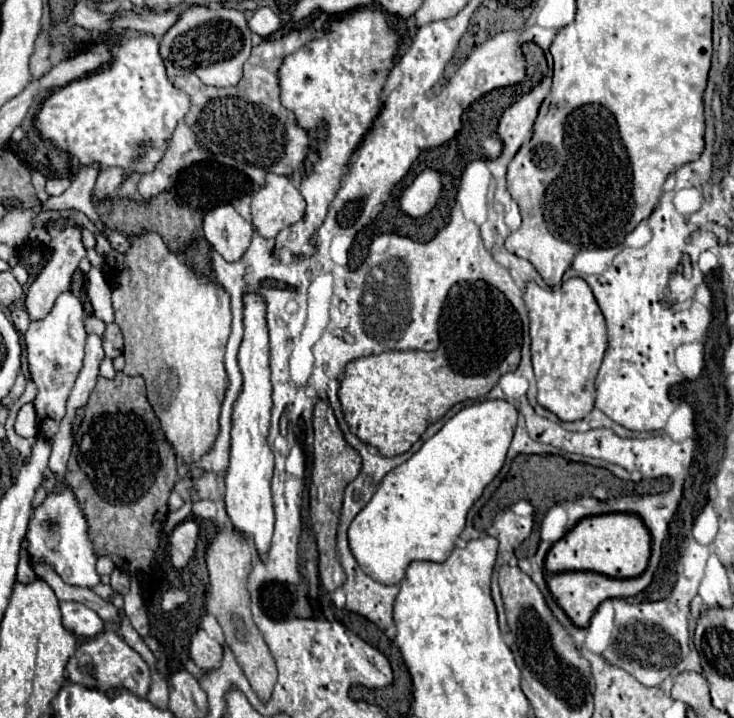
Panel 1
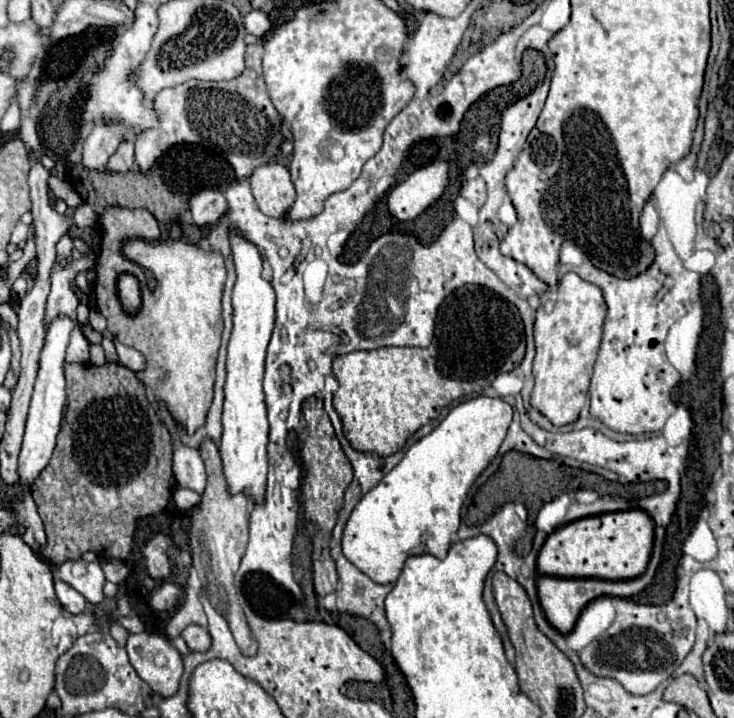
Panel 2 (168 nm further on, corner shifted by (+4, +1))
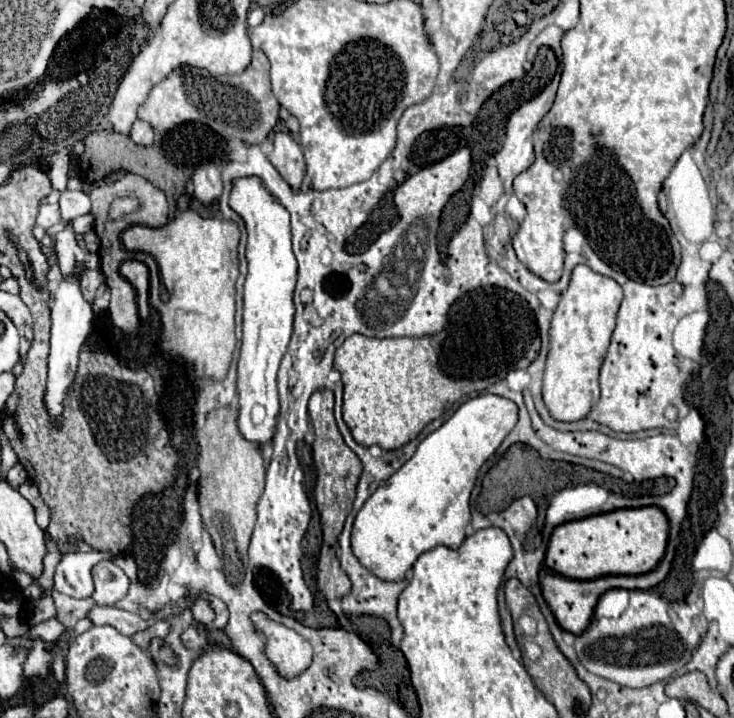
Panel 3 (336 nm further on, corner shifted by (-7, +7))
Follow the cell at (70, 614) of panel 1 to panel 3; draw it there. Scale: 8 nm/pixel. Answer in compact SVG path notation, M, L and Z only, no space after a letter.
M89 552L89 554L65 554L57 564L53 588L71 598L91 598L91 566L99 560L114 560L108 552Z

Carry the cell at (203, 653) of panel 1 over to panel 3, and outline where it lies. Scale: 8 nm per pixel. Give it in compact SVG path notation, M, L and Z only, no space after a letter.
M197 600L197 602L193 604L191 612L193 612L193 620L195 620L199 626L205 626L205 628L207 628L207 626L213 624L215 614L213 614L213 608L209 606L209 602L205 602L205 600Z

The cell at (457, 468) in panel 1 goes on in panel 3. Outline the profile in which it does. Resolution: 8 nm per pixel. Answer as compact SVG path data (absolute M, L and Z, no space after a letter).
M481 394L463 402L441 428L421 440L411 460L407 460L387 482L383 482L359 510L351 532L351 548L357 560L383 580L403 580L405 572L413 566L419 554L435 546L447 546L453 550L459 548L465 538L465 526L471 520L469 500L477 474L513 430L517 414L519 410L513 400L497 394Z

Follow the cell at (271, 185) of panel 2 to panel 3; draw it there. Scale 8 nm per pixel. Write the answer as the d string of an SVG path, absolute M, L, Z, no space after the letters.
M275 132L275 148L267 156L269 162L279 170L281 178L293 188L299 190L305 176L305 160L301 146L287 132Z

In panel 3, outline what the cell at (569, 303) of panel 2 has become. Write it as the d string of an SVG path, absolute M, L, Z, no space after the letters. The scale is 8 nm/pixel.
M583 264L573 270L569 288L561 294L549 328L549 354L543 378L543 400L555 420L581 420L597 404L599 368L607 354L621 300L623 290L613 278L597 274Z

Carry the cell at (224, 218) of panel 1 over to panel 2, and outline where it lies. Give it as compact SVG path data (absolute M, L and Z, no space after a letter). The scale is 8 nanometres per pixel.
M204 188L192 194L190 198L190 212L192 220L198 226L216 224L218 218L224 214L224 196L216 188Z

